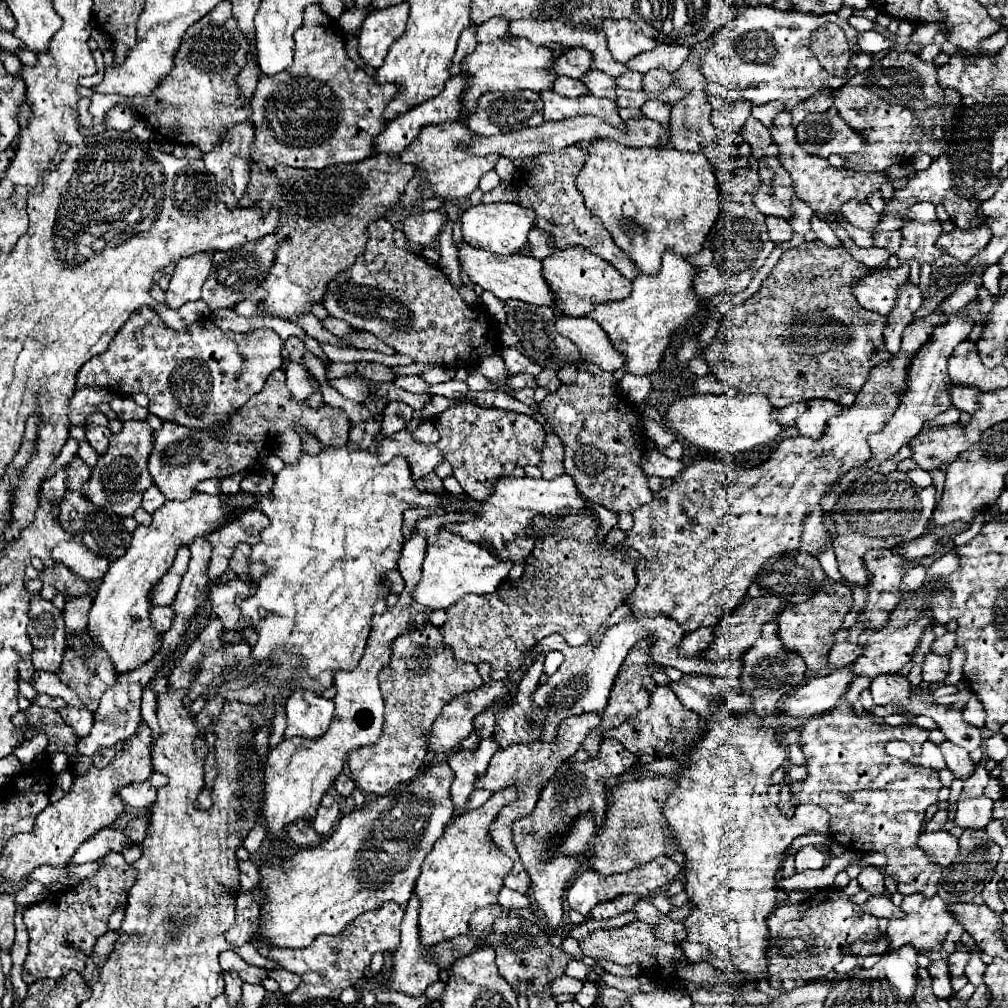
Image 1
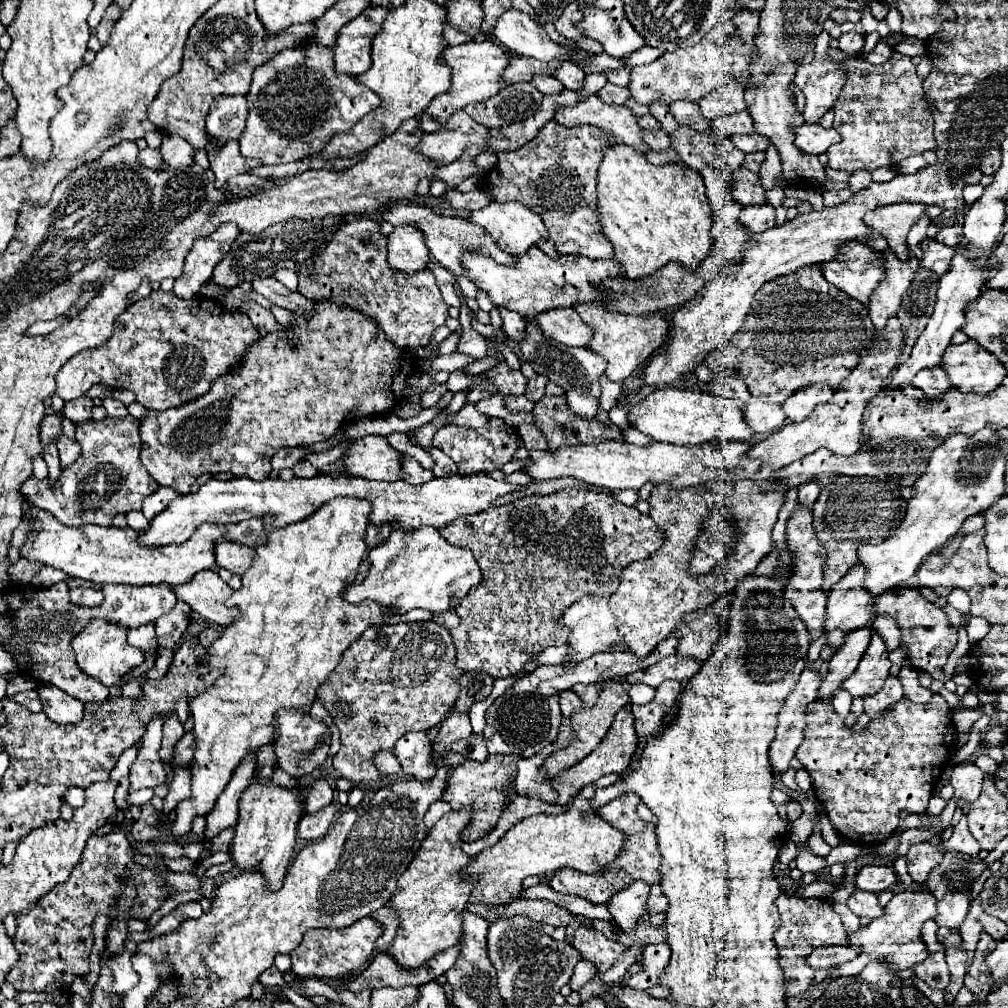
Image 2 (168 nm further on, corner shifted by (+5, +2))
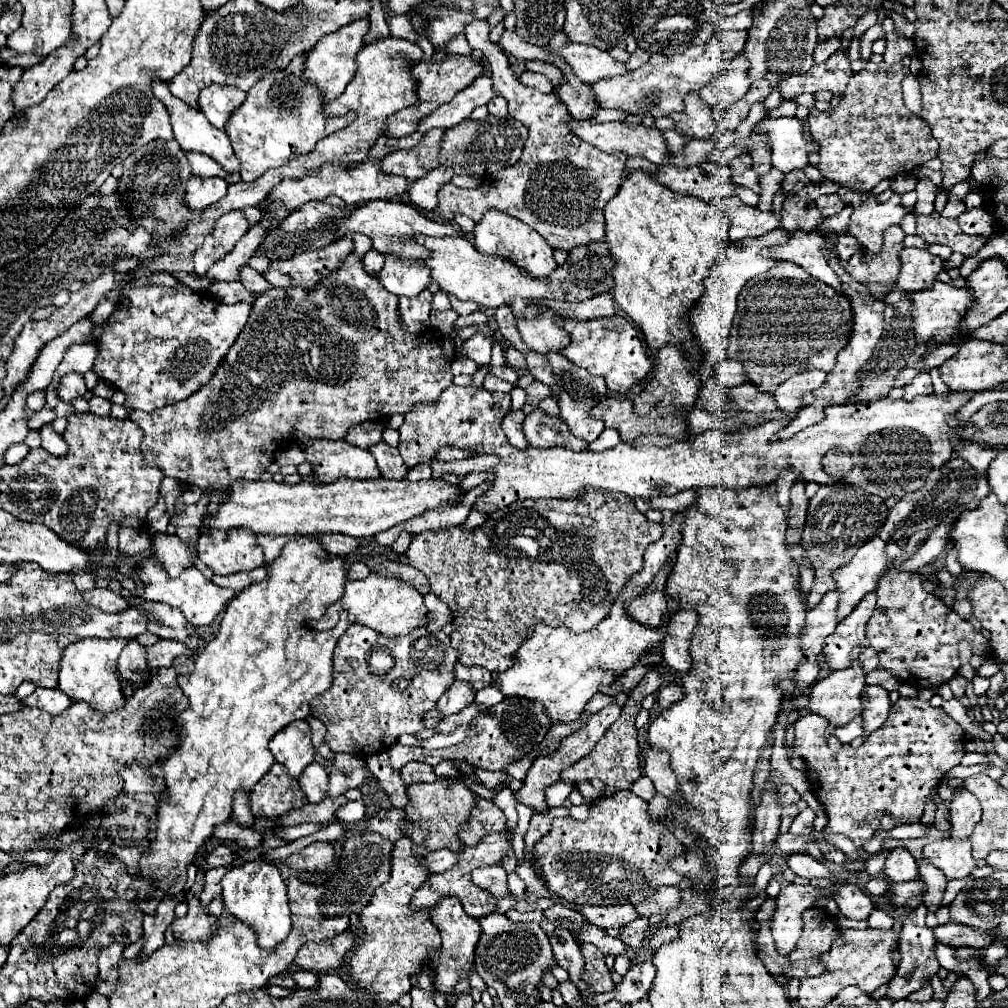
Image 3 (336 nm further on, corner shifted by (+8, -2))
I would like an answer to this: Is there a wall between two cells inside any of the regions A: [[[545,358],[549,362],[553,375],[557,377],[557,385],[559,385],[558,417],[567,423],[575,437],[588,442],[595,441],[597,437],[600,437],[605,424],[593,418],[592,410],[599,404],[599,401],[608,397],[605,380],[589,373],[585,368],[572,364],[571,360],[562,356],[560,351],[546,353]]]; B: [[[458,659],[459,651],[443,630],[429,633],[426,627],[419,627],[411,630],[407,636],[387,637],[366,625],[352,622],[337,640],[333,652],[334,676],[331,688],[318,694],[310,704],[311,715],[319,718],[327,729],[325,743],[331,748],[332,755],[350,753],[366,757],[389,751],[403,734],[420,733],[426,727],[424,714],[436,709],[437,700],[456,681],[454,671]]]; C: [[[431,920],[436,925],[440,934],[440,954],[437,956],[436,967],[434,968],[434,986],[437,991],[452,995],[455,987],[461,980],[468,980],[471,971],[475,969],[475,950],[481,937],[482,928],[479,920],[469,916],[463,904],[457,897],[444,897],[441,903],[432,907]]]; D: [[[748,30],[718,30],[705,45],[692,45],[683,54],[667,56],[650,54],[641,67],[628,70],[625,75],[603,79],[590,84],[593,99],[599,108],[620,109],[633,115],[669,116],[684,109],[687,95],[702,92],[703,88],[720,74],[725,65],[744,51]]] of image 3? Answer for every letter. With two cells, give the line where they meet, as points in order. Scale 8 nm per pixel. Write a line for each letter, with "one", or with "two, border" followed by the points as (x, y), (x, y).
A: one
B: one
C: one
D: one

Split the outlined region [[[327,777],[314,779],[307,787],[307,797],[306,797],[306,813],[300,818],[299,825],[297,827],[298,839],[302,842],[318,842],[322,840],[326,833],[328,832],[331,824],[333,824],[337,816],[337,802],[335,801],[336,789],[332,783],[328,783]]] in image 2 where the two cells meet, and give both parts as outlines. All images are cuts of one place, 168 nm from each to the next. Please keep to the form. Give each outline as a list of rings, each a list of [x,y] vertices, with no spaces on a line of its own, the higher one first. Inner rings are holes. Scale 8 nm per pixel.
[[[327,777],[314,779],[312,783],[310,783],[309,787],[307,787],[307,797],[306,797],[306,812],[313,814],[317,813],[324,807],[327,807],[330,802],[335,799],[336,789],[332,783],[332,787],[330,787],[330,783],[328,783]]]
[[[333,799],[327,807],[317,813],[305,813],[297,827],[298,839],[302,842],[322,840],[337,816],[337,802]]]

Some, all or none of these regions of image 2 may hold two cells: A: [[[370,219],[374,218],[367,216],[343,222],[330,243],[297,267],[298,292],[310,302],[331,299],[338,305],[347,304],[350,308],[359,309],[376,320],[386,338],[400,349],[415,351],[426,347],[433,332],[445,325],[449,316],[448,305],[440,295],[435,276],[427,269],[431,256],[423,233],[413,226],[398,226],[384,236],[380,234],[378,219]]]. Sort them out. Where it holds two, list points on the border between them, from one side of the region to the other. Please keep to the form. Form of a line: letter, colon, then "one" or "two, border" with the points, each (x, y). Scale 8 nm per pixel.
A: two, border (387, 236), (386, 259), (393, 270), (408, 274), (426, 268)

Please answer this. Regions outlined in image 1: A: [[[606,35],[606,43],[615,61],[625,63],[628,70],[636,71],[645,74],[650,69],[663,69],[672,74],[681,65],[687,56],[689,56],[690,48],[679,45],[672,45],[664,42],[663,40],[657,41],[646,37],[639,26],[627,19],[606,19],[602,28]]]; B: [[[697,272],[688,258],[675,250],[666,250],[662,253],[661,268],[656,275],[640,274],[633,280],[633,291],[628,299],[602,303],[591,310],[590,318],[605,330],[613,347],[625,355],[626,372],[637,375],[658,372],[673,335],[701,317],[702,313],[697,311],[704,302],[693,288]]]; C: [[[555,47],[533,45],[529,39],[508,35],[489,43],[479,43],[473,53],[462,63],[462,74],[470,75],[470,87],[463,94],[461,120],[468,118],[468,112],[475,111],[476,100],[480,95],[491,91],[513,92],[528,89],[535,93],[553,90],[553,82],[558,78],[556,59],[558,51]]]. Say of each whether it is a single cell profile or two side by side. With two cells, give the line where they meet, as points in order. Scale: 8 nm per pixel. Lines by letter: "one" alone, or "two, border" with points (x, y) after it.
A: two, border (658, 41), (653, 48), (633, 56), (626, 64)
B: one
C: one

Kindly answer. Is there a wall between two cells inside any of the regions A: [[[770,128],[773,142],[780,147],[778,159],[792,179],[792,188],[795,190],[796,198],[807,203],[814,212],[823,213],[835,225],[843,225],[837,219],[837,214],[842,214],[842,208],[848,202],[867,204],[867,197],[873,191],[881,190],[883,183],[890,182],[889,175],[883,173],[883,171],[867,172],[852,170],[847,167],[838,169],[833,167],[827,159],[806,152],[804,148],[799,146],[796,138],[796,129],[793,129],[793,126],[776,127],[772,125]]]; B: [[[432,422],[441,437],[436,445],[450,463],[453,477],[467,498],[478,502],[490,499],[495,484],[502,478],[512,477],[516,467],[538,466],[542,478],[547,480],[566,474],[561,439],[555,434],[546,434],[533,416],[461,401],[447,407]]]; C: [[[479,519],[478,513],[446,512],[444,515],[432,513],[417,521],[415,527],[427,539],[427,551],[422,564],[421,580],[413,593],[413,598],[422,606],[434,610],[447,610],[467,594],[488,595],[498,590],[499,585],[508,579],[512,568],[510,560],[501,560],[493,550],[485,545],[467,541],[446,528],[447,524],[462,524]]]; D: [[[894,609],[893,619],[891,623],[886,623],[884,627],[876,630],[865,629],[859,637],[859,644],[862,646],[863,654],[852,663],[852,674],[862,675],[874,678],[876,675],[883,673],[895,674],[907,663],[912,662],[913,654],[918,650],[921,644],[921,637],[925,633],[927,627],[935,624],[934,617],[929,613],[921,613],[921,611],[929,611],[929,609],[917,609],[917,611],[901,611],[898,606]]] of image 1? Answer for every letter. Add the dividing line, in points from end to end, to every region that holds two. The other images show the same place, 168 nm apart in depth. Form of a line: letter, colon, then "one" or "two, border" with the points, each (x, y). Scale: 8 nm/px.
A: one
B: two, border (546, 434), (541, 461), (538, 465)
C: one
D: one

